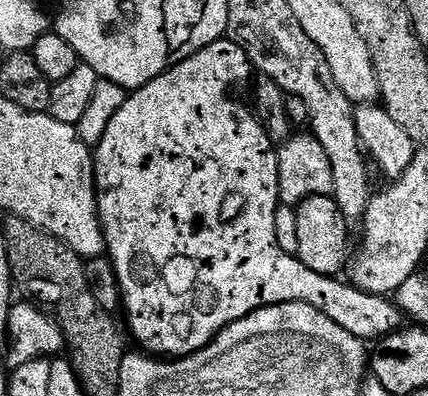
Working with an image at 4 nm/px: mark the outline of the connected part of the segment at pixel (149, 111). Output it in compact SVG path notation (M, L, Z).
M228 37L220 38L207 48L195 52L179 65L170 66L155 80L132 91L126 97L123 108L119 108L119 113L112 118L107 132L103 132L103 140L96 146L95 153L92 155L91 168L95 172L97 181L97 211L105 233L107 257L119 276L123 315L125 314L126 320L129 321L128 333L131 338L133 333L134 340L141 345L138 347L150 356L160 356L166 360L185 358L188 354L202 350L206 344L217 337L218 330L224 330L235 320L255 312L261 306L274 306L284 302L306 302L319 308L323 316L335 320L339 328L347 328L351 336L361 339L366 344L402 329L403 313L397 303L386 295L369 294L348 281L340 282L342 280L340 277L311 272L307 264L303 264L296 256L283 252L283 248L279 248L279 240L275 240L275 212L279 205L279 172L275 143L269 139L256 117L251 116L246 107L245 111L232 98L233 90L239 89L245 81L248 83L254 74L253 64L249 61L247 52L243 52L239 44L230 42Z

